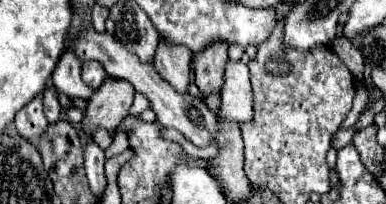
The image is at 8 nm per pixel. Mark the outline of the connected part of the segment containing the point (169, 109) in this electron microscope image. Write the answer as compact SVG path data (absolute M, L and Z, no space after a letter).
M87 29L77 45L77 57L83 59L83 61L89 61L89 59L97 59L103 63L105 71L113 77L119 77L119 79L127 79L137 91L141 91L143 95L147 95L151 99L151 105L153 105L153 111L157 115L157 119L165 125L165 127L173 127L177 131L181 131L193 145L197 147L207 147L215 141L215 135L219 131L219 125L217 125L217 117L213 111L209 111L209 107L205 105L205 101L201 99L193 99L191 95L179 95L177 91L171 89L169 83L165 83L153 63L141 63L133 53L129 53L121 43L117 43L117 39L109 33L97 33L95 29Z

